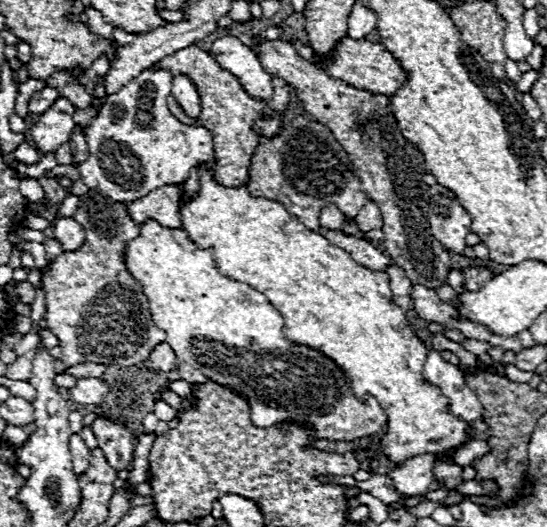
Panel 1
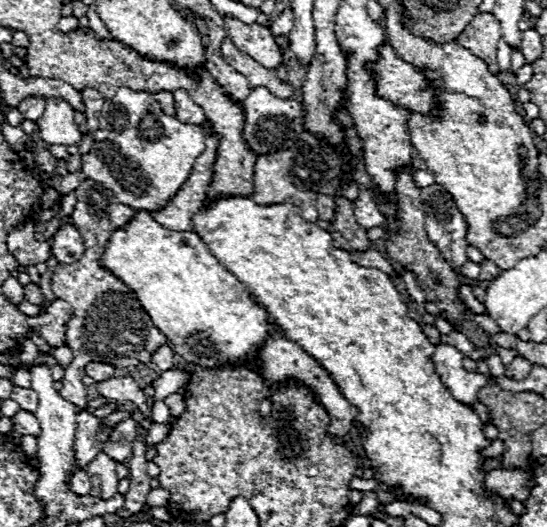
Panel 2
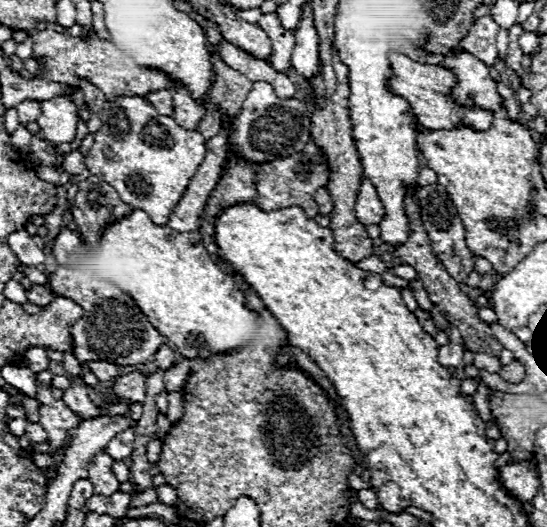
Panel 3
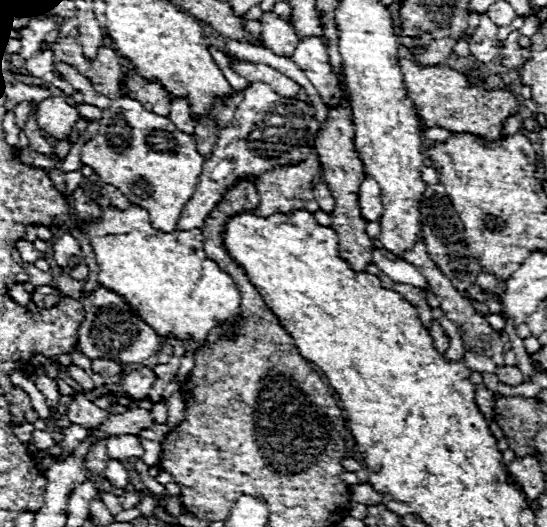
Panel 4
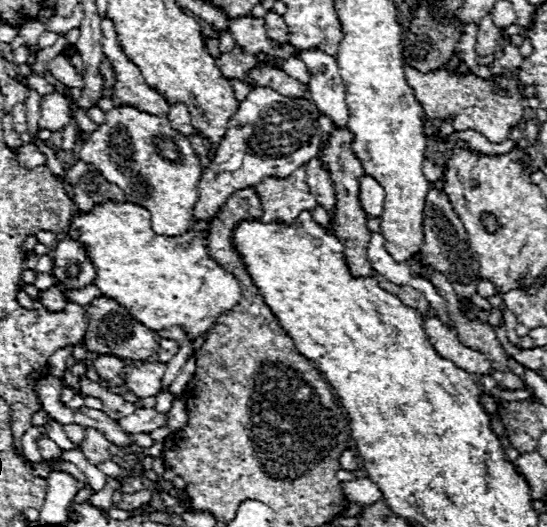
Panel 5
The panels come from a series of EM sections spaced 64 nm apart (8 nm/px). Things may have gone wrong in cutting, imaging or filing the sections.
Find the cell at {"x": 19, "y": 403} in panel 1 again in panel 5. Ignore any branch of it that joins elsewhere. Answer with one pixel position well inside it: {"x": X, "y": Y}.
{"x": 48, "y": 449}

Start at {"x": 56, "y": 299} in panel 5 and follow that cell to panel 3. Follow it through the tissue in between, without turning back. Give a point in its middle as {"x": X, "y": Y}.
{"x": 38, "y": 295}

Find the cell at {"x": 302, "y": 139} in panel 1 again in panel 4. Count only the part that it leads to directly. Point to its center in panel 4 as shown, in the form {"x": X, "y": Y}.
{"x": 282, "y": 191}

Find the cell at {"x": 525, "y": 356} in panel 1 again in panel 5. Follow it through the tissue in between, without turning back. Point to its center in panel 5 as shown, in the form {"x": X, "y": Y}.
{"x": 508, "y": 380}

